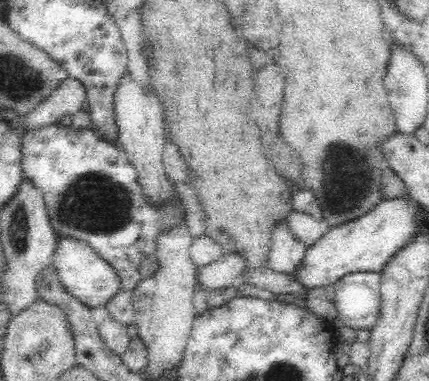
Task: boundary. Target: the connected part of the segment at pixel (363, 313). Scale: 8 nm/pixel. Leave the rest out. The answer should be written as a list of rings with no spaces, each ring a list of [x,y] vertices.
[[[352,271],[333,283],[337,317],[348,327],[372,329],[381,314],[381,271]]]

